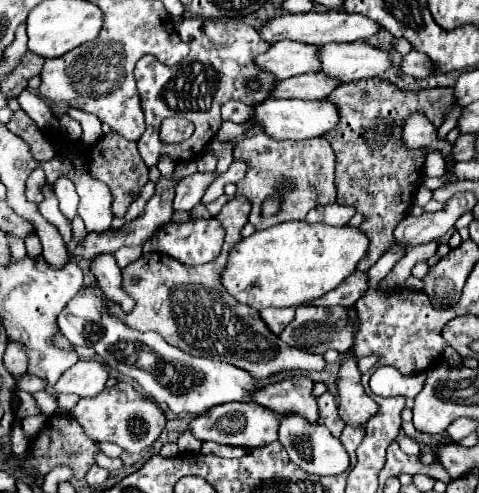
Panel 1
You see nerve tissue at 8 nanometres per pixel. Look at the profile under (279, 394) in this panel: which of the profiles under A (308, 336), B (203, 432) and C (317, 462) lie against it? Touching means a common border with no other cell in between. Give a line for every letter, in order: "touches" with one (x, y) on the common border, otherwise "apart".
A: apart
B: touches (265, 407)
C: touches (300, 416)

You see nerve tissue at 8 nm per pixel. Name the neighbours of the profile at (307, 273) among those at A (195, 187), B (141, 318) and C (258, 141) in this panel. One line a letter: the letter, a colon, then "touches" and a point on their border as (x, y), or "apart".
A: apart
B: touches (226, 289)
C: touches (281, 222)

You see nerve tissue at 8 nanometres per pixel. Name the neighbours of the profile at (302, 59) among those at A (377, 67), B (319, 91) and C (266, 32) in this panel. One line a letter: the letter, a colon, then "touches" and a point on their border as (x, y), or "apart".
A: touches (319, 57)
B: touches (298, 74)
C: touches (295, 40)

